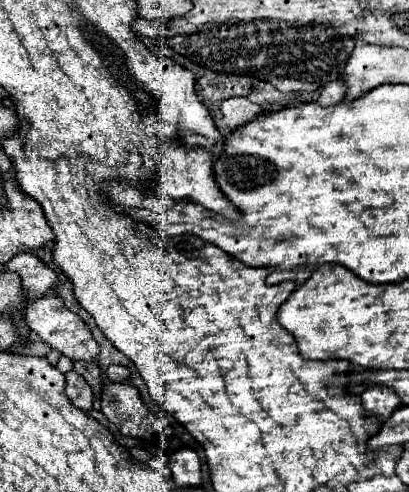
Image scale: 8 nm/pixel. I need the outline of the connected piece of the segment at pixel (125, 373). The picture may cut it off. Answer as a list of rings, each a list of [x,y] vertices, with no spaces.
[[[117,364],[109,366],[105,374],[111,382],[127,382],[127,378],[129,378],[129,370],[125,366],[117,366]]]

